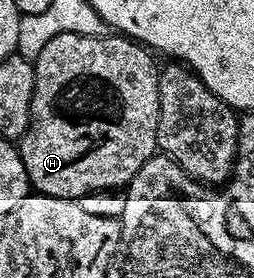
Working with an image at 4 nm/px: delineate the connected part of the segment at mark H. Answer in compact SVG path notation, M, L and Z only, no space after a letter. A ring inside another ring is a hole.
M58 34L58 38L50 38L46 46L42 46L42 54L34 61L34 94L30 102L30 118L27 130L18 141L18 149L26 174L29 175L31 187L41 196L79 200L81 196L91 192L101 192L104 188L123 189L132 181L134 174L142 170L142 166L157 151L156 131L159 118L158 82L161 69L156 66L153 53L143 44L137 44L126 36L105 34L103 36L83 36L82 34Z

